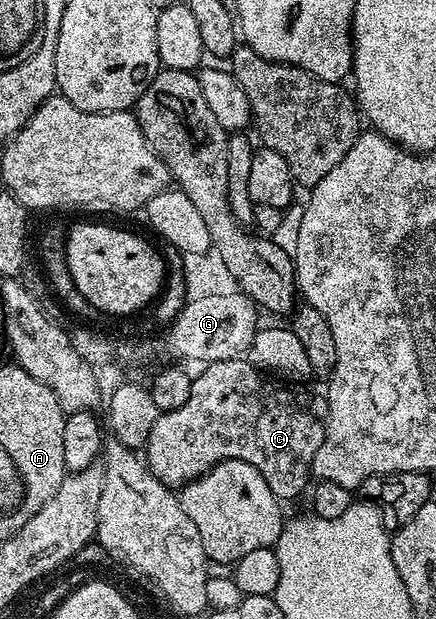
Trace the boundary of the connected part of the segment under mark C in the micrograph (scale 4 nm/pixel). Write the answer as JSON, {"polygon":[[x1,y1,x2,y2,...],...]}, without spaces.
{"polygon":[[242,356,236,359,221,359,220,362,212,362,205,365,201,370,203,372,199,376,195,375,192,379,192,394,188,394,188,402,184,402,184,406,180,406,180,410,159,412,155,424,152,425,152,434,148,434,148,442,144,449,144,463,151,474,157,480,163,480,169,489,178,490,187,484,191,484,194,480,199,480,205,472,210,471,220,462,225,460,244,461,260,470,261,477,264,478,269,489,272,490,273,496,280,502,287,502,286,500,298,497,303,492,308,478,311,479,312,458,315,457,316,451,319,450,320,443,323,441,326,433,327,402,325,395,306,392,298,389,301,388,298,386,283,386,281,383,267,378,263,375,261,369,256,368,249,359]]}

